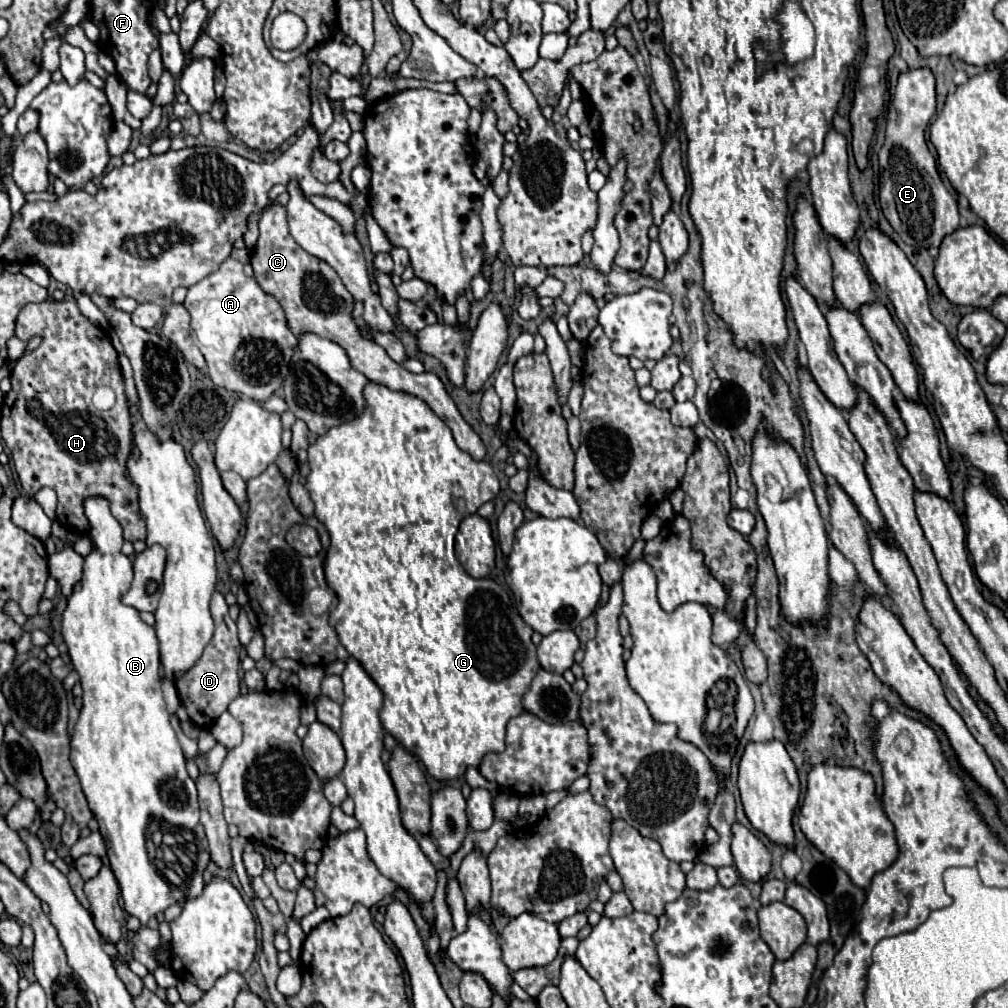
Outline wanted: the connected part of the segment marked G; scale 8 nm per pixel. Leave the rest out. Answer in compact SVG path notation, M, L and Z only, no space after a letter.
M369 382L363 388L365 396L365 408L363 414L351 422L339 424L329 428L323 436L317 436L313 444L307 448L307 462L309 462L309 474L307 474L307 492L315 504L315 516L321 524L325 524L331 546L325 556L325 582L329 588L337 594L337 608L331 612L329 623L339 636L339 642L345 646L345 650L351 654L351 658L359 660L359 664L365 668L365 672L373 678L373 682L383 692L383 708L381 708L381 722L385 730L395 736L397 742L401 742L407 750L417 754L431 776L437 780L453 780L465 774L467 766L479 766L479 760L487 752L503 752L505 748L505 726L511 718L519 716L523 712L523 694L529 690L531 680L535 678L539 670L535 644L531 642L533 630L525 624L525 620L519 616L517 608L511 604L511 598L503 586L499 586L491 578L471 578L459 560L455 558L453 542L455 534L459 530L459 524L465 516L475 514L477 508L489 500L493 500L499 492L499 480L493 472L493 466L485 460L477 462L471 458L471 454L463 452L449 430L449 426L417 396L389 390L383 384Z

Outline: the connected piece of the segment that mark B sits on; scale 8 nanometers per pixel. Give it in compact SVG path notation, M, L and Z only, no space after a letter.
M87 498L83 506L85 516L91 524L87 536L93 542L93 552L85 558L81 590L73 592L73 596L69 598L61 622L61 634L69 648L69 658L73 662L73 668L79 672L83 686L83 708L71 738L71 762L81 782L89 810L99 822L99 832L107 844L107 858L121 888L123 910L129 916L139 918L141 926L147 926L149 918L163 914L171 904L185 898L179 888L171 888L171 884L167 884L167 880L159 876L155 864L151 864L147 856L145 832L149 822L153 818L159 818L173 826L189 828L197 836L199 850L203 850L203 870L207 868L211 856L203 826L199 822L197 788L185 770L185 756L181 752L177 734L169 722L169 712L165 708L165 700L161 694L161 662L155 628L147 626L139 618L139 612L135 608L125 606L121 602L125 592L131 588L133 580L131 560L125 554L121 554L123 528L111 516L107 500Z

